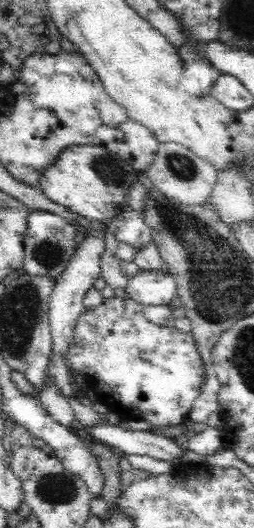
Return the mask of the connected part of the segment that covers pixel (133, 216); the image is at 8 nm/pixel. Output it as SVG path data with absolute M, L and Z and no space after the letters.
M125 207L114 219L106 225L106 230L114 234L117 240L130 244L136 250L143 248L151 240L151 230L146 224L144 215L131 207Z

